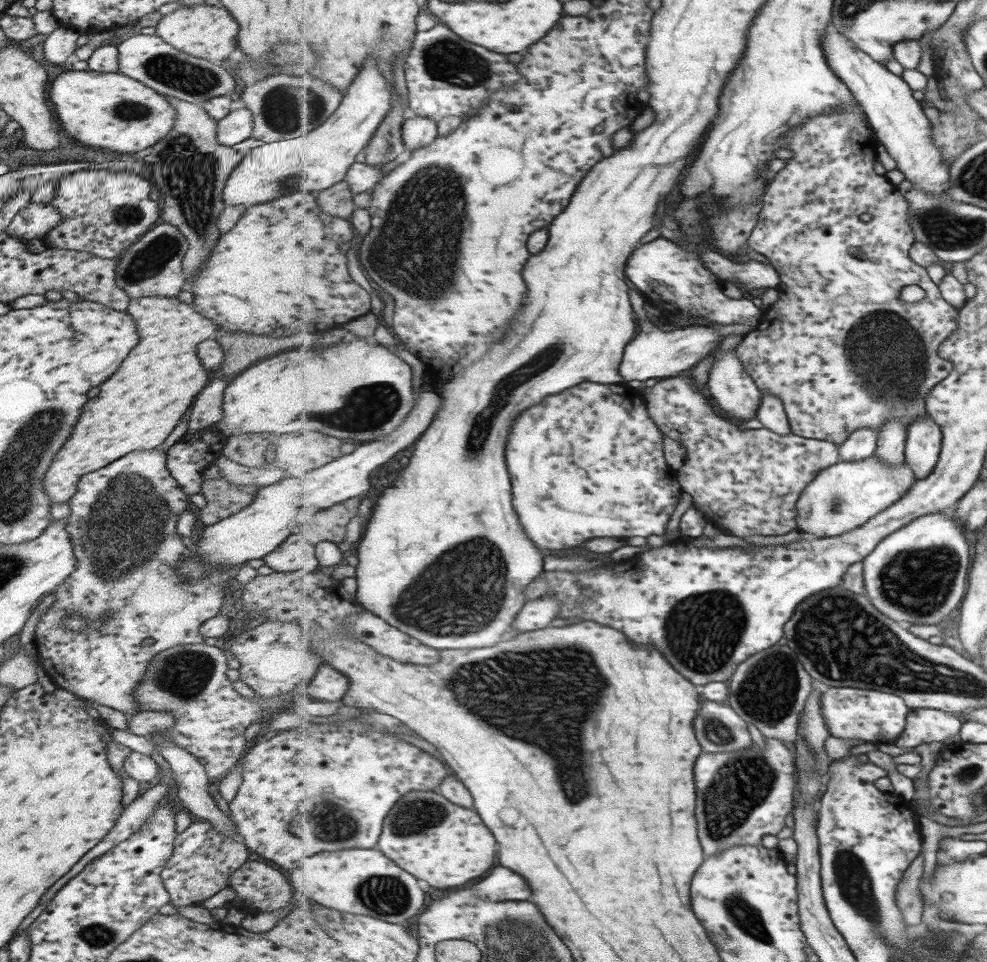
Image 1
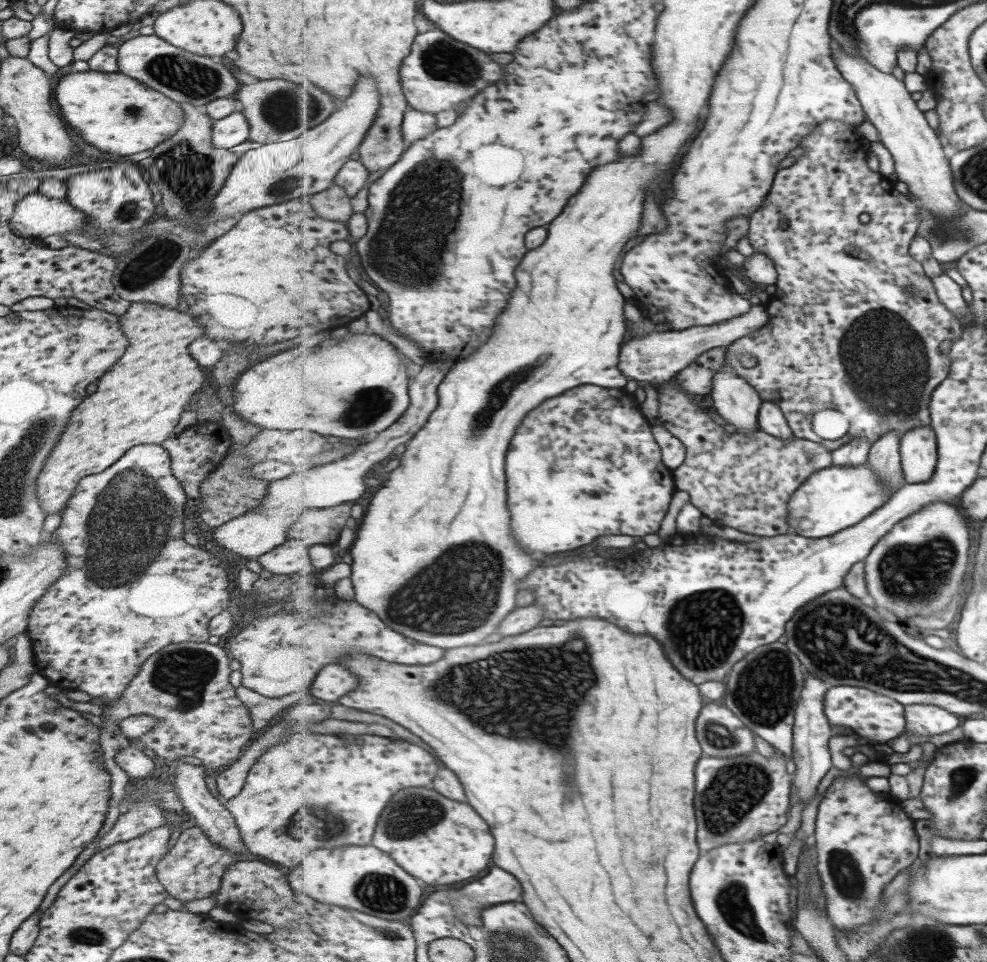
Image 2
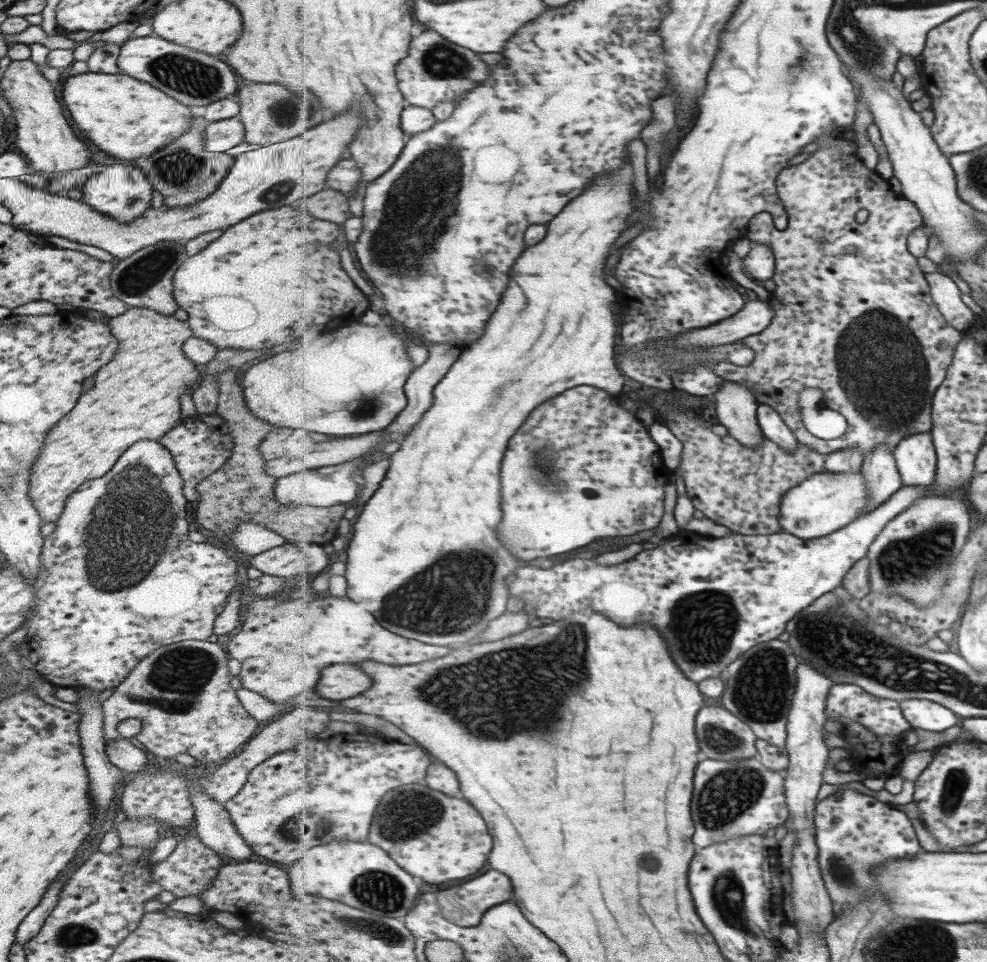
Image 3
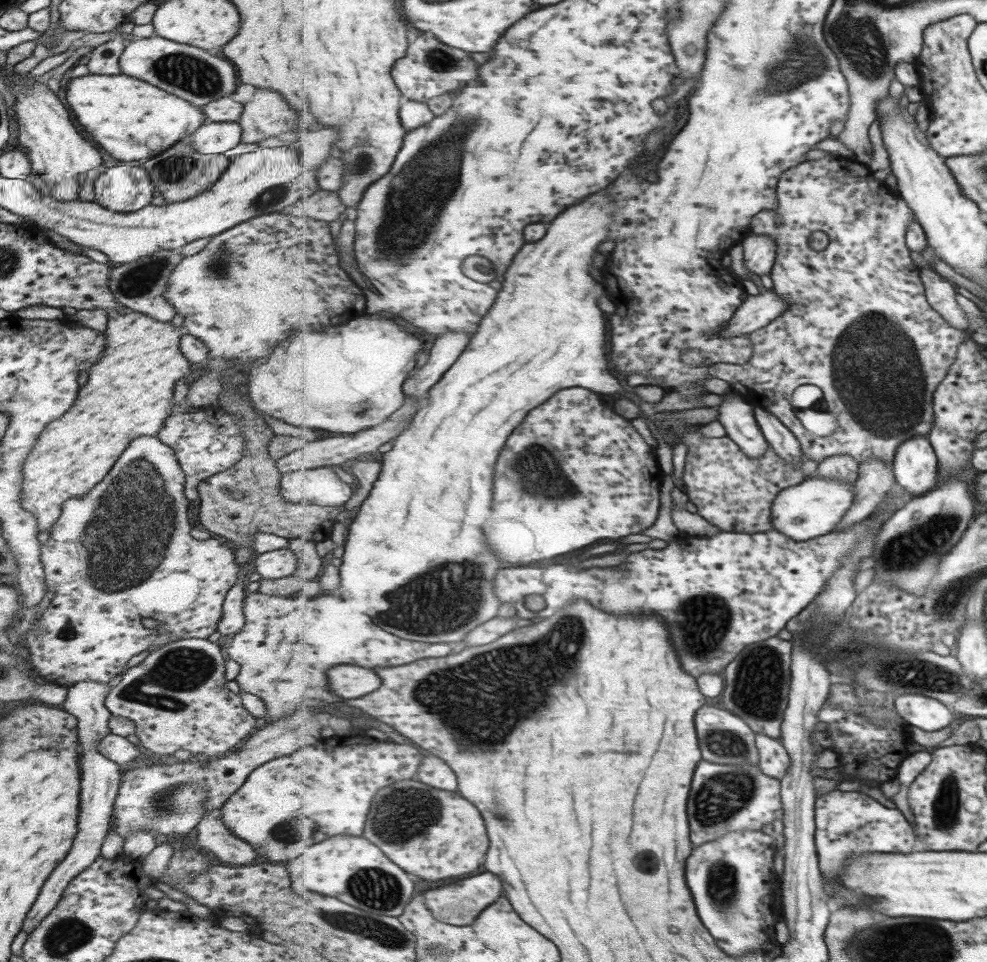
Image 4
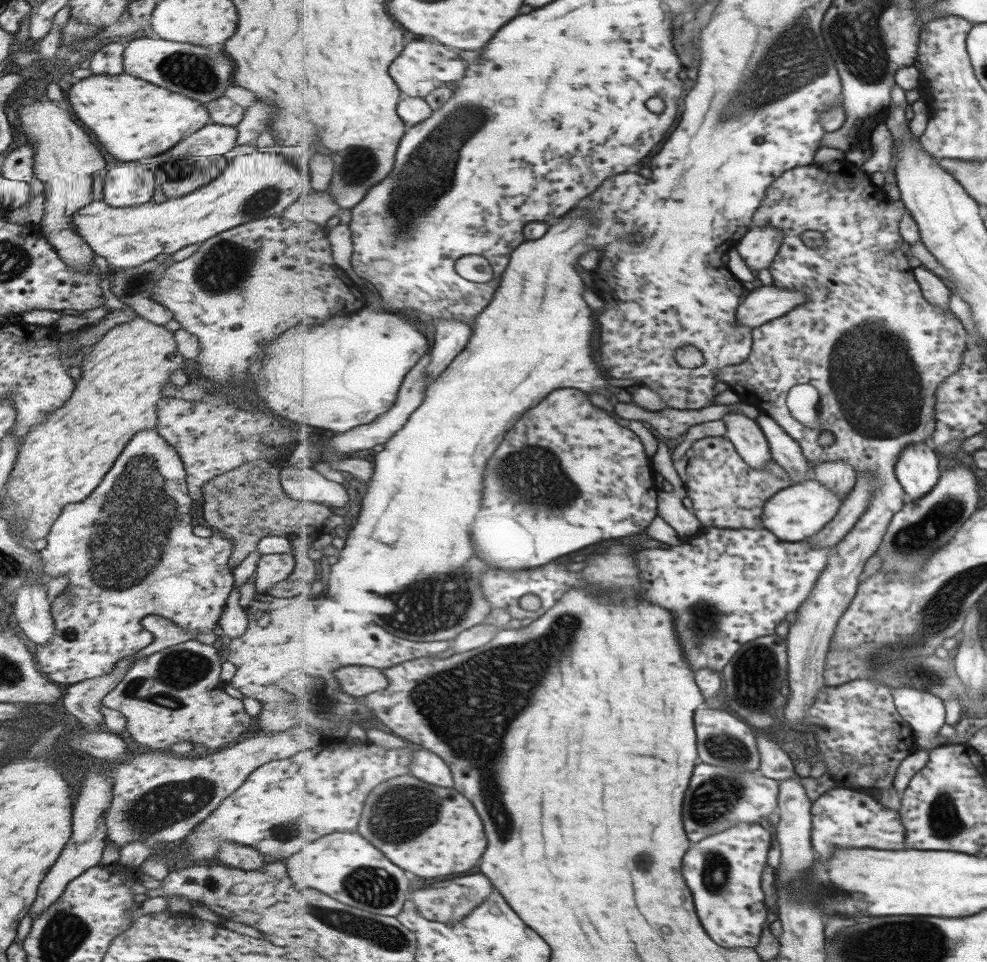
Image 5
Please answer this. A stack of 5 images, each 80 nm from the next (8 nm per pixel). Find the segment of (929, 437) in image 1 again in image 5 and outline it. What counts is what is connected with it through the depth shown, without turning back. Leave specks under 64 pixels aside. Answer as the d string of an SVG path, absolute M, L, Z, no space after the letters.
M930 442L906 446L897 466L897 479L902 484L908 500L930 494L941 479L939 454Z

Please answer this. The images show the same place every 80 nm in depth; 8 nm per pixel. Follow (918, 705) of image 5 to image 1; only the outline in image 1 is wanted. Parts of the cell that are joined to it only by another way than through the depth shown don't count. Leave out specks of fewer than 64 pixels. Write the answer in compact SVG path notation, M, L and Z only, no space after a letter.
M920 708L910 710L906 729L894 743L901 748L915 748L931 742L945 742L962 731L964 721L960 716L943 709Z

